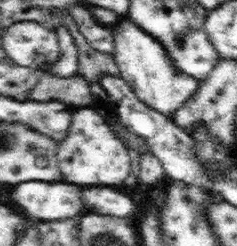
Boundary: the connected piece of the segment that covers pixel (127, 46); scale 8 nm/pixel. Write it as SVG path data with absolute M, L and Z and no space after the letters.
M123 16L119 23L109 25L107 28L113 35L112 56L119 75L129 83L135 96L160 114L168 117L174 115L182 108L183 102L197 90L199 80L180 72L158 40L136 26L128 17Z

